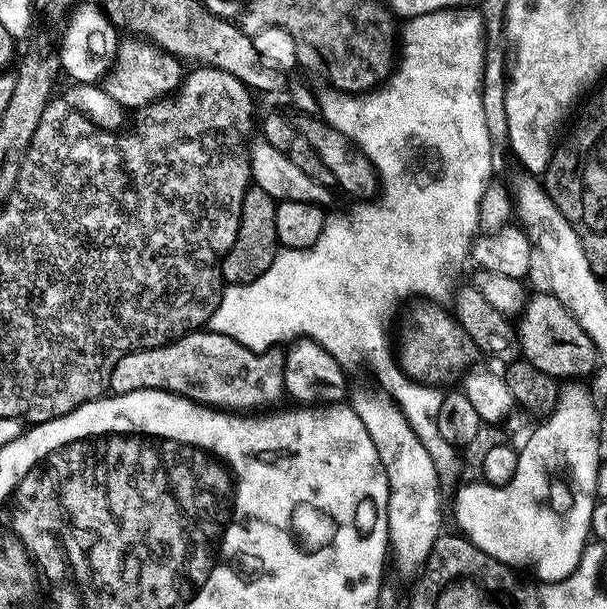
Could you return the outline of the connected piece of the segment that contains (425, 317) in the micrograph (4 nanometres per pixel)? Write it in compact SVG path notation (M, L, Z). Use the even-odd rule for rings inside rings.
M416 299L411 304L400 317L400 334L394 337L400 369L415 381L433 386L450 380L452 373L463 374L473 364L471 361L478 357L478 350L466 331L462 331L455 316L447 308L427 299Z

